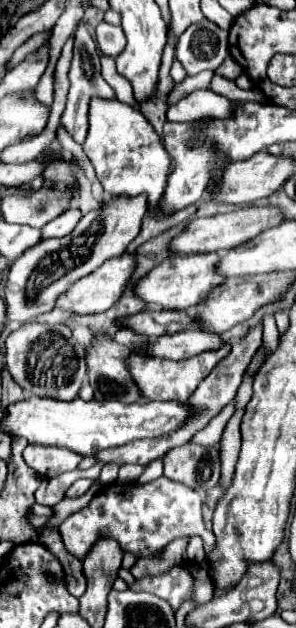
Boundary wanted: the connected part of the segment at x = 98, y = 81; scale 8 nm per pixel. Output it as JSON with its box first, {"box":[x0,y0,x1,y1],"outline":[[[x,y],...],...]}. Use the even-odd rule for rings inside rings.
{"box":[61,20,113,144],"outline":[[[79,20],[77,30],[75,30],[75,46],[73,46],[73,60],[71,60],[71,68],[69,68],[69,82],[71,82],[71,88],[69,88],[69,94],[67,94],[65,112],[61,116],[61,126],[67,130],[67,134],[77,144],[83,144],[88,132],[88,109],[91,96],[113,98],[113,90],[101,78],[101,72],[99,72],[99,50],[97,50],[97,44],[91,38],[91,34],[87,32],[83,20]]]}

